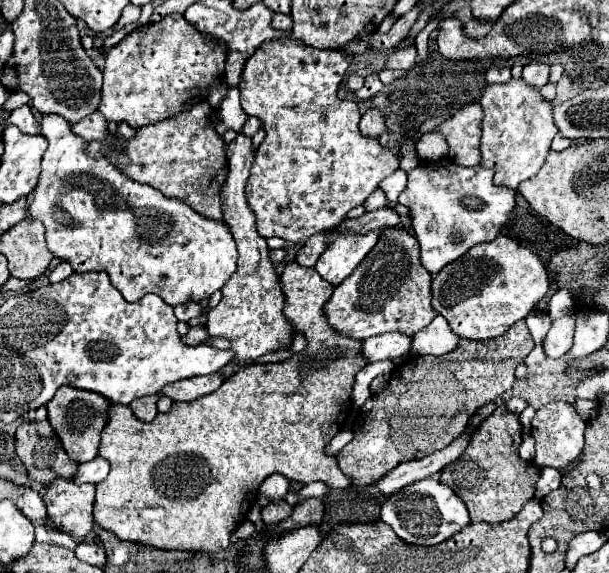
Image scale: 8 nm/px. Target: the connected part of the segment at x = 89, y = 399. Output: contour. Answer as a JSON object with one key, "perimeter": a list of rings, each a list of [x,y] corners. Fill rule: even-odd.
{"perimeter":[[[64,385],[56,391],[54,399],[46,405],[46,409],[48,409],[48,421],[56,431],[56,435],[60,437],[70,459],[74,459],[76,463],[86,463],[98,455],[100,435],[108,425],[108,411],[110,411],[110,401],[106,397]]]}

